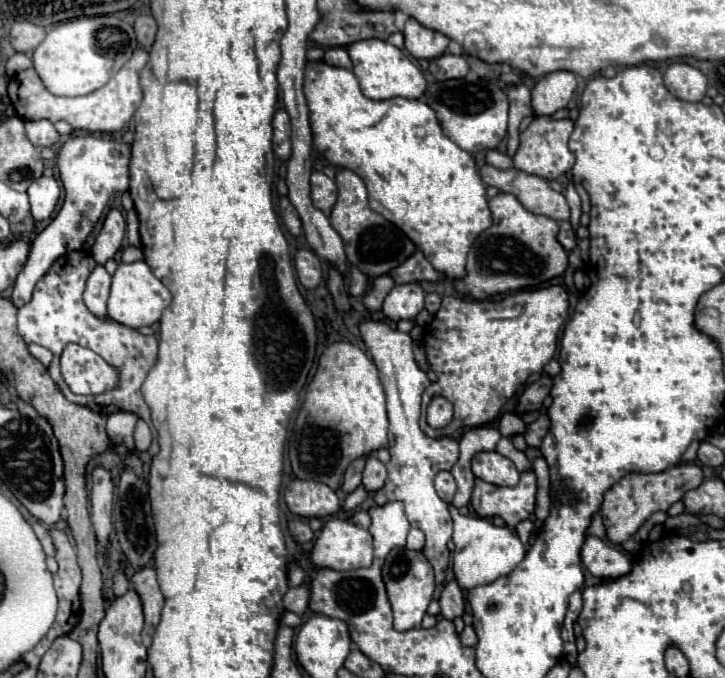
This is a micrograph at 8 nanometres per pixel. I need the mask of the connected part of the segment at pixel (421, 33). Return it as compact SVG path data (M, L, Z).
M408 17L406 21L404 39L408 53L416 59L436 59L446 53L446 47L450 43L446 35L420 25L414 17Z

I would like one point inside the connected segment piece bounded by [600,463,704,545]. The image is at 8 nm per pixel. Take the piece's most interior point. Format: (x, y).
(635, 497)

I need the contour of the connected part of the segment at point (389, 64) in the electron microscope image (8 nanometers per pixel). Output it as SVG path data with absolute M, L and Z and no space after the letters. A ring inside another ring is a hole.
M368 39L368 41L352 43L350 47L346 47L346 51L354 63L352 71L360 83L360 89L368 99L374 99L374 101L386 101L386 99L394 99L394 97L420 99L424 95L426 79L424 79L422 71L402 53L402 49L398 49L386 41Z

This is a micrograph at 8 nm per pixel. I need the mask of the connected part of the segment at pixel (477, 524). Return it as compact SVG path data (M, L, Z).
M449 504L449 511L453 521L452 540L456 545L454 551L454 575L462 589L472 589L478 585L488 585L494 579L508 575L526 555L526 547L518 539L518 535L510 527L498 527L490 519L478 515L460 515L460 511Z

